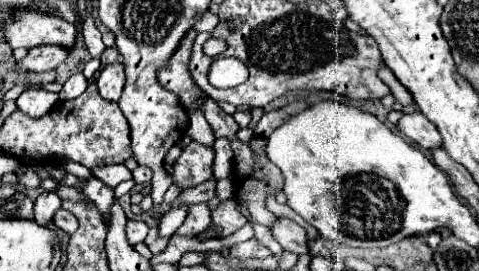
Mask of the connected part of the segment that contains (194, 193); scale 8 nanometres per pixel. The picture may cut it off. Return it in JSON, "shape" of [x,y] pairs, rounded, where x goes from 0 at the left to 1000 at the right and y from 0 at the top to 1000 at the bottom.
{"shape":[[[441,653],[436,668],[411,683],[411,690],[378,705],[374,727],[357,749],[357,764],[365,771],[365,764],[382,764],[382,756],[403,756],[403,749],[432,749],[445,727],[449,727],[449,653]]]}

